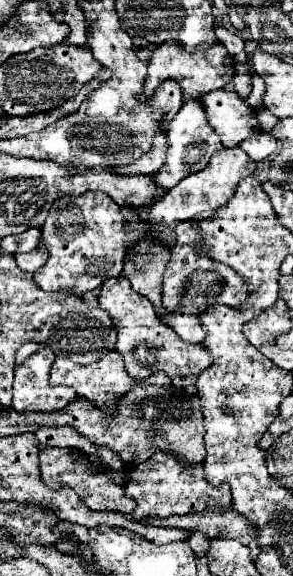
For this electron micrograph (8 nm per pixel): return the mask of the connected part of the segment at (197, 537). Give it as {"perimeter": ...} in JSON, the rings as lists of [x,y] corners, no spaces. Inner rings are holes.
{"perimeter":[[[193,532],[191,538],[189,538],[189,546],[193,548],[195,554],[205,554],[207,548],[209,548],[209,538],[201,532]]]}

